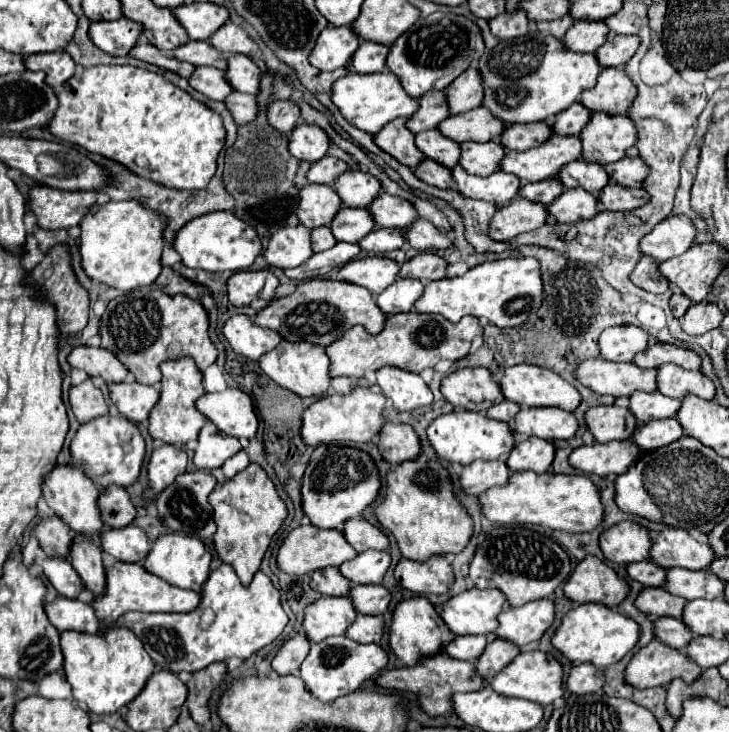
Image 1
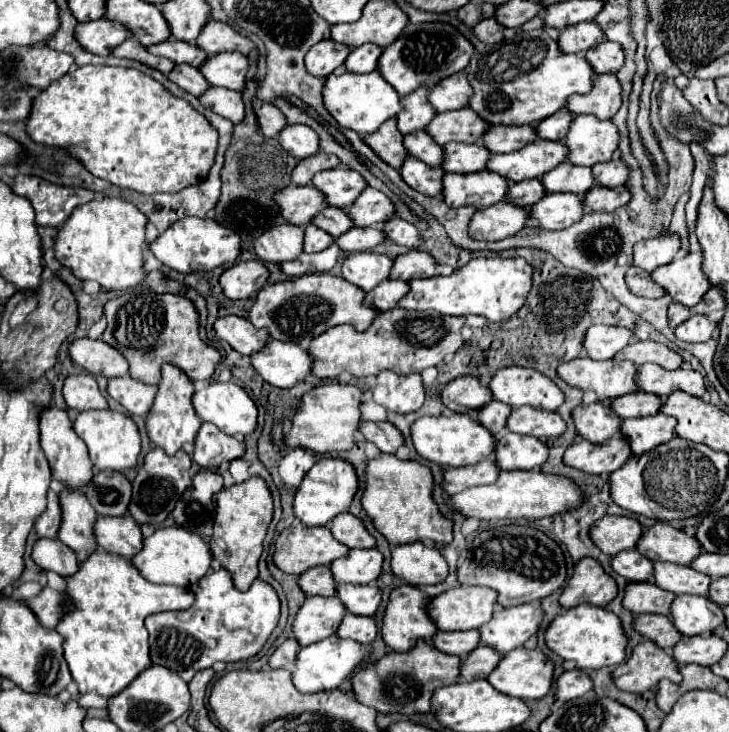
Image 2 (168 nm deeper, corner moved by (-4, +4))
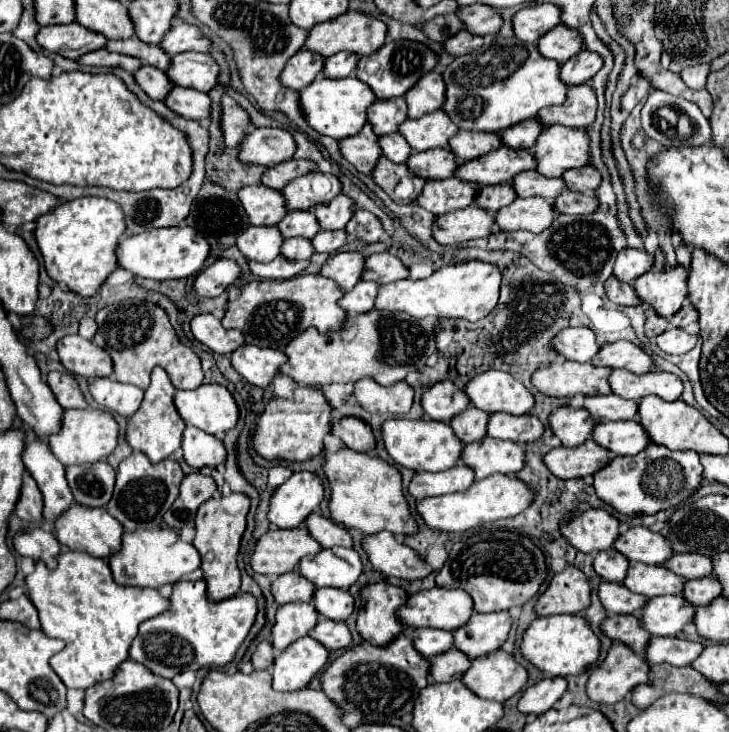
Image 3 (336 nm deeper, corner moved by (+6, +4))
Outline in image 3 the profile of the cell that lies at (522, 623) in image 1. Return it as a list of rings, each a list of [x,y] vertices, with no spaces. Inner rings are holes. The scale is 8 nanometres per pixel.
[[[508,611],[496,613],[474,613],[466,625],[456,629],[454,647],[464,651],[470,659],[496,651],[508,639],[512,617]]]

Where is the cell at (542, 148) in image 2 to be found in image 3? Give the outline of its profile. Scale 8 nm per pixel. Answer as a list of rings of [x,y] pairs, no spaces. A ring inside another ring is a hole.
[[[502,145],[480,159],[464,161],[456,169],[456,177],[464,181],[474,181],[478,185],[498,185],[512,183],[512,179],[528,169],[536,169],[536,157],[526,149],[510,149]]]

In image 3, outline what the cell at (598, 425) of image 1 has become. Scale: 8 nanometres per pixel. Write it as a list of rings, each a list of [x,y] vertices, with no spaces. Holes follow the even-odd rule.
[[[564,405],[550,415],[550,427],[554,435],[560,437],[562,445],[576,447],[592,437],[596,421],[592,415],[588,415],[588,411]]]

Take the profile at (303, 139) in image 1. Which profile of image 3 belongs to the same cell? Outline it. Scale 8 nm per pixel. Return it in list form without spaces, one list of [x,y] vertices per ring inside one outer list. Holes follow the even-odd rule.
[[[252,129],[242,145],[238,157],[246,163],[260,163],[260,165],[276,165],[282,161],[292,159],[296,153],[296,141],[286,129]]]

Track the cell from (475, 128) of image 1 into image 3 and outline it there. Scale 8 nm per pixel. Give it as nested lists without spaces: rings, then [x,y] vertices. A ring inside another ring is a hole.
[[[438,109],[420,119],[408,119],[400,125],[400,133],[414,151],[428,151],[448,147],[448,141],[458,133],[458,127],[452,123],[452,119],[448,119],[448,115],[444,115],[444,111]]]

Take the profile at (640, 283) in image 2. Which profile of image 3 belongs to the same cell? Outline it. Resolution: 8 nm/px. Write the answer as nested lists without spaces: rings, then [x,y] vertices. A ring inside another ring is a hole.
[[[614,275],[606,281],[606,295],[616,305],[642,305],[642,299],[636,295],[636,289],[630,283],[618,281]]]

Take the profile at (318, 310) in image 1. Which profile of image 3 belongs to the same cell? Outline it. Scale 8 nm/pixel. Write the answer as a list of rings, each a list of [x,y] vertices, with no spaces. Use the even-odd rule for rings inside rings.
[[[300,275],[286,281],[252,281],[242,289],[236,301],[228,303],[222,325],[226,329],[240,329],[250,345],[284,351],[284,347],[308,327],[316,327],[320,333],[340,331],[346,323],[346,311],[338,305],[342,295],[340,287],[324,275]]]

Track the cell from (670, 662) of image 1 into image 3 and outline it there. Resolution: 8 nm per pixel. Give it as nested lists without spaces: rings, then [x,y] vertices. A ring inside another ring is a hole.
[[[614,643],[608,657],[592,671],[588,695],[596,703],[622,701],[636,685],[648,683],[650,665],[624,643]]]

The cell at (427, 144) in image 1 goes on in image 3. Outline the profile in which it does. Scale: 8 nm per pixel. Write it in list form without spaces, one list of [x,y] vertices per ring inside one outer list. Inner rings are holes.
[[[400,133],[380,137],[380,147],[382,153],[394,163],[404,163],[412,153],[412,147],[408,147],[408,141]]]

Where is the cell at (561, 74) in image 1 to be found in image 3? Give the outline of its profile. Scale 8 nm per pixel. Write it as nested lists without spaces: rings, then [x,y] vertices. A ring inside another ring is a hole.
[[[494,39],[492,45],[482,45],[478,51],[456,57],[444,71],[446,81],[446,103],[442,109],[450,115],[450,119],[460,127],[468,131],[494,131],[508,129],[520,121],[536,117],[536,111],[560,105],[566,99],[568,87],[560,83],[560,65],[552,59],[544,59],[536,47],[536,43],[524,43],[522,39]]]

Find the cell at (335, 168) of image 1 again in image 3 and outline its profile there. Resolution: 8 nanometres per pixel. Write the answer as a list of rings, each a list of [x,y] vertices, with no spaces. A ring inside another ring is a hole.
[[[290,159],[290,161],[270,167],[264,173],[262,183],[270,189],[284,189],[292,179],[306,175],[308,171],[314,171],[314,169],[316,169],[316,163],[310,159]]]

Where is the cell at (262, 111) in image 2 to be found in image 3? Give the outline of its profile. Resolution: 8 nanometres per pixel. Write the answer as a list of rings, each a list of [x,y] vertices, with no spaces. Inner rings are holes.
[[[224,95],[222,99],[222,131],[224,131],[224,145],[226,147],[238,147],[240,139],[248,133],[252,127],[250,113],[240,107],[230,95]]]

